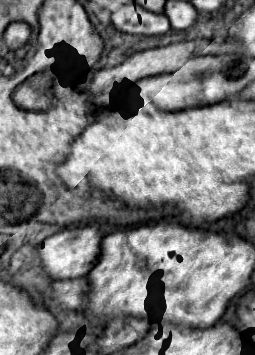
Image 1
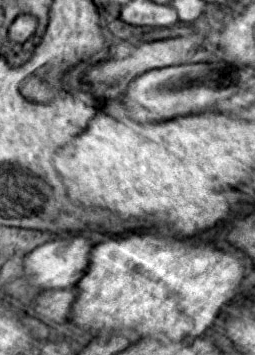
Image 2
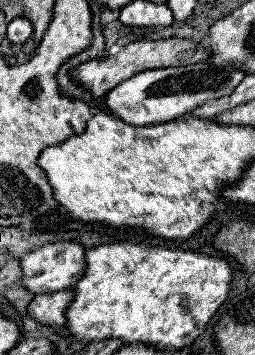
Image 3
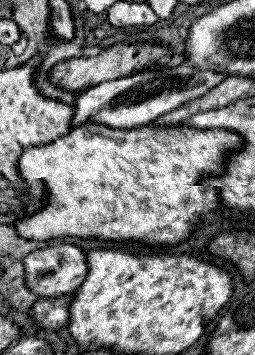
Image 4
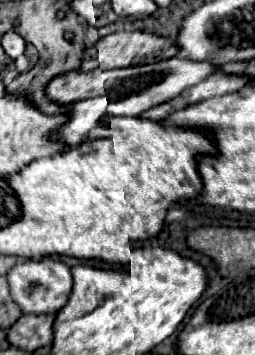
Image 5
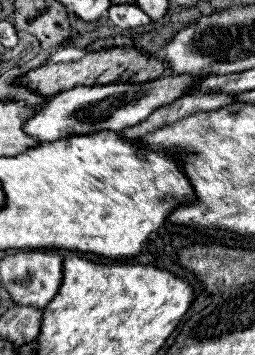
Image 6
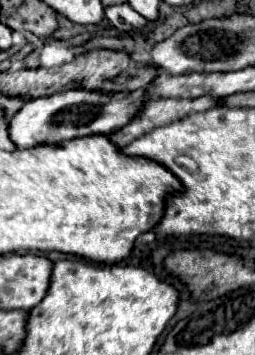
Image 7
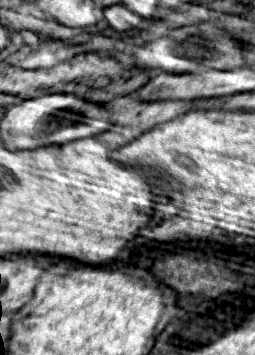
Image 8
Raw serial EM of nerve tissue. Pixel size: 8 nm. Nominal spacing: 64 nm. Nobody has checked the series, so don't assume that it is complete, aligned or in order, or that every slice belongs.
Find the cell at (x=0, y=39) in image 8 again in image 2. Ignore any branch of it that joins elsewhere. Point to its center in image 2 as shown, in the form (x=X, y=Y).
(x=24, y=27)

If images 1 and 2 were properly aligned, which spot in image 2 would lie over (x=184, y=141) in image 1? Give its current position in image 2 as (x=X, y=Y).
(x=175, y=149)

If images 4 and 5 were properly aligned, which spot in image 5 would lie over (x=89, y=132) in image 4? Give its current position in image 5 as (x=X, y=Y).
(x=100, y=144)

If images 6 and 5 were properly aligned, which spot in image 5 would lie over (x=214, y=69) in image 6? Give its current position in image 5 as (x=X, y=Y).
(x=212, y=57)

